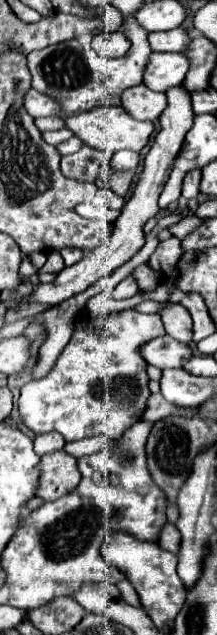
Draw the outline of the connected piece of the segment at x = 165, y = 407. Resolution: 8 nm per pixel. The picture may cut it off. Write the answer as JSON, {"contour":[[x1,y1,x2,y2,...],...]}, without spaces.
{"contour":[[151,393,147,399,145,411,139,415,139,421,157,421,157,419,163,419,169,415,189,417,193,413,195,413,195,409,191,409,191,407,175,407,169,401,165,401,165,397,161,393]]}

